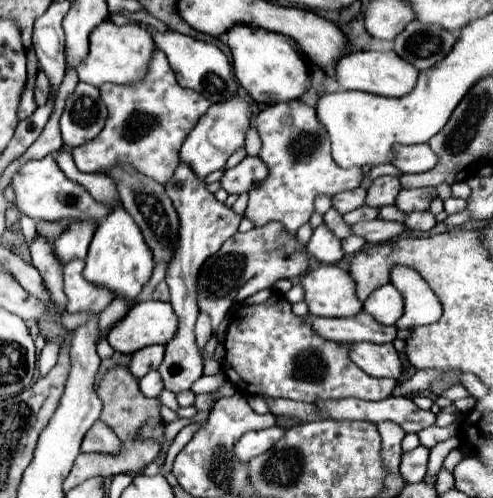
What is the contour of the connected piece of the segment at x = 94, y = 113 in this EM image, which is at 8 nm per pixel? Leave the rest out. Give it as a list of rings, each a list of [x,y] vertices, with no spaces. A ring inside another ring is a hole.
[[[79,82],[75,92],[67,98],[61,116],[63,142],[69,148],[93,140],[105,126],[107,108],[99,98],[99,90],[91,84]]]

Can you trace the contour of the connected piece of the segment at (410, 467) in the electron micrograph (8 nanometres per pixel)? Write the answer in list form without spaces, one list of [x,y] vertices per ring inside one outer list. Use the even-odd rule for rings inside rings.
[[[422,445],[417,446],[411,452],[405,452],[401,456],[401,476],[405,482],[421,482],[425,472],[427,472],[427,463],[430,450]]]

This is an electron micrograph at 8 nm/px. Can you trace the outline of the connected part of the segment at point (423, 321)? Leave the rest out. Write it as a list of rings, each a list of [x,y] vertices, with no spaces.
[[[395,266],[391,270],[391,284],[399,288],[405,298],[405,314],[401,316],[401,320],[397,320],[397,328],[427,326],[441,318],[443,308],[439,298],[415,270]]]

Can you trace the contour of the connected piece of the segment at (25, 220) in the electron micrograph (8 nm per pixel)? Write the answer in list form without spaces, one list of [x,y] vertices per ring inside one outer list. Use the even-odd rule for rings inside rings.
[[[21,216],[21,228],[23,228],[23,236],[25,236],[25,240],[31,244],[31,240],[35,240],[35,236],[37,236],[37,230],[35,230],[35,222],[29,218],[29,216]]]

